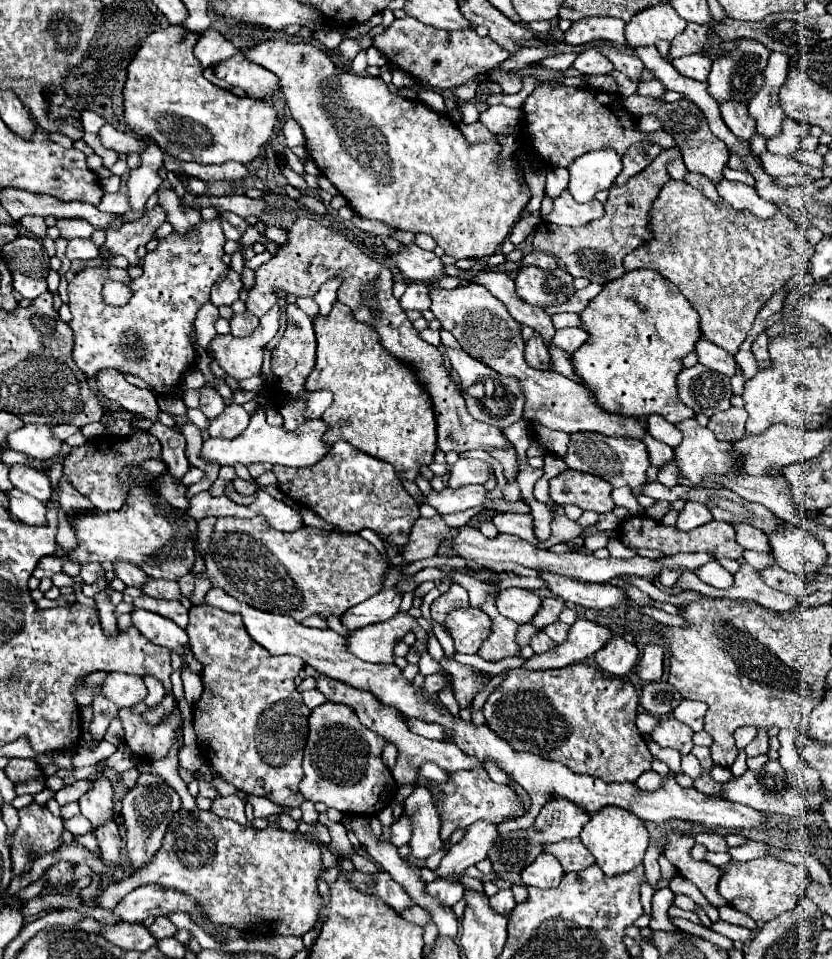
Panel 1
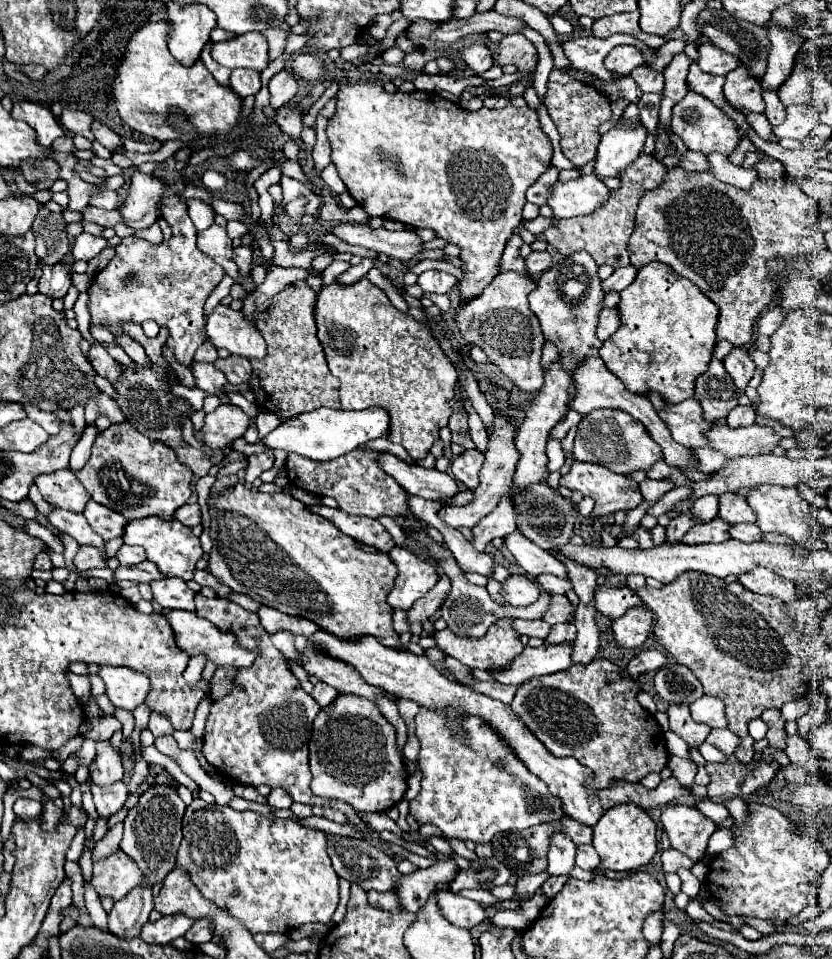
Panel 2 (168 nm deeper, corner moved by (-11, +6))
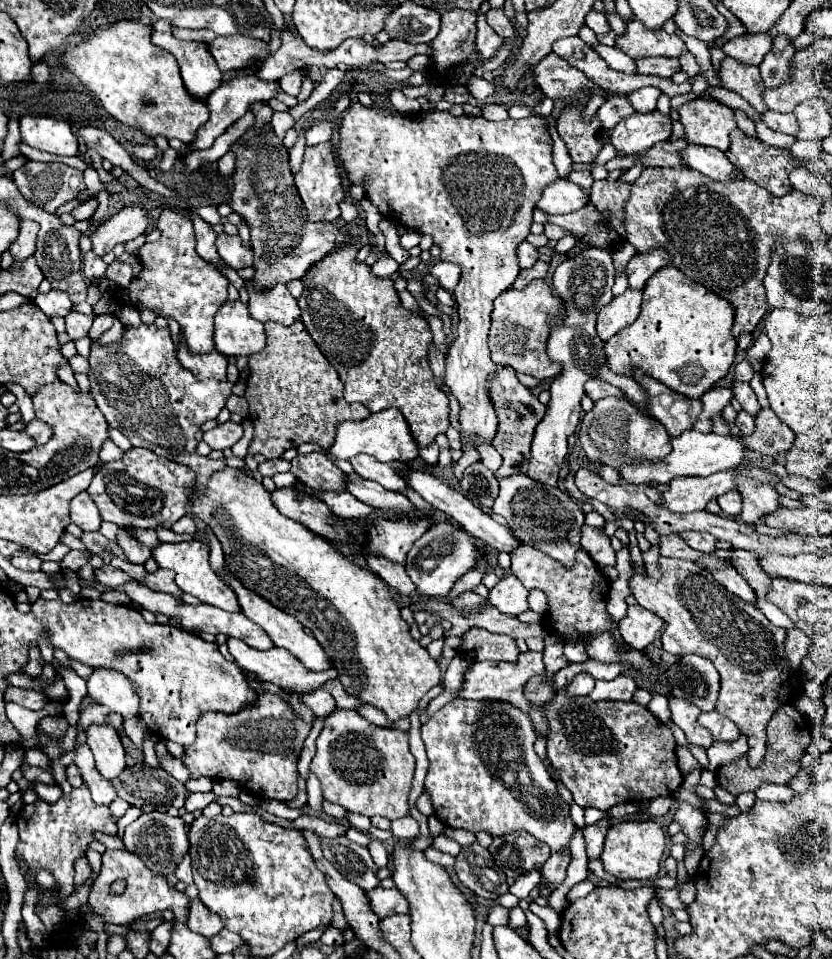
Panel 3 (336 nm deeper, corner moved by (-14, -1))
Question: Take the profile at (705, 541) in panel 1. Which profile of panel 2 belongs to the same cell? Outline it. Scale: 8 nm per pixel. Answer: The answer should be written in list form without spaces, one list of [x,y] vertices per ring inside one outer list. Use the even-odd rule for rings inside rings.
[[[714,518],[712,522],[700,524],[700,526],[692,526],[686,536],[684,536],[684,544],[706,544],[706,542],[724,542],[728,540],[728,524],[724,520]]]

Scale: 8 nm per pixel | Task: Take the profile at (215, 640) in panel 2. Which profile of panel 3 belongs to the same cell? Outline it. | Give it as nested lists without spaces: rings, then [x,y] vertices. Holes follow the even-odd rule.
[[[229,637],[227,639],[227,647],[229,647],[229,653],[235,657],[235,663],[243,669],[243,671],[251,671],[255,673],[261,681],[269,681],[269,683],[275,683],[283,689],[291,689],[295,693],[309,693],[313,689],[319,689],[327,679],[333,679],[337,675],[335,669],[329,669],[329,671],[321,671],[321,673],[315,673],[315,671],[307,671],[289,651],[285,649],[279,649],[279,647],[273,647],[269,651],[259,651],[259,649],[253,649],[249,647],[247,643],[243,643],[241,639],[233,639]]]

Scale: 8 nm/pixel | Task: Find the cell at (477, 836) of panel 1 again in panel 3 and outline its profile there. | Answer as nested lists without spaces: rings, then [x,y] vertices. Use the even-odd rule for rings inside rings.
[[[377,887],[375,891],[367,893],[373,911],[379,915],[379,919],[387,917],[387,915],[395,915],[395,913],[409,913],[411,909],[407,907],[407,899],[403,899],[403,895],[399,895],[399,891],[393,889],[385,889],[385,887]]]

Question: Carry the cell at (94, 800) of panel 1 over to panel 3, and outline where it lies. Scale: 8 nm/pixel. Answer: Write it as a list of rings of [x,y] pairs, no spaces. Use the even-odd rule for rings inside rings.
[[[91,725],[87,729],[87,745],[93,751],[97,769],[105,779],[113,781],[125,769],[125,751],[111,725]]]

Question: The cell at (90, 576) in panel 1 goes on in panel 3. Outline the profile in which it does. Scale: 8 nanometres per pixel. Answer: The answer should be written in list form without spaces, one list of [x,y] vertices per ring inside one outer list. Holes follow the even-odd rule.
[[[69,551],[63,559],[61,559],[61,567],[69,567],[73,571],[79,571],[83,565],[89,563],[91,553],[87,551]]]

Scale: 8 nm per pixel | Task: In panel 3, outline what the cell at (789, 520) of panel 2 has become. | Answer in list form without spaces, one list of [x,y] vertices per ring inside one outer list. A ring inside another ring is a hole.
[[[743,479],[739,481],[739,493],[743,497],[741,521],[747,525],[765,525],[765,517],[769,517],[781,507],[781,495],[773,487]]]

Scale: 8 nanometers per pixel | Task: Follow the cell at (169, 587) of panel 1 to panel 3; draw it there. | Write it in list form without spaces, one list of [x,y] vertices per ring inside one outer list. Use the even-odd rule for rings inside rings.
[[[103,565],[101,569],[95,569],[95,575],[97,575],[97,581],[103,583],[105,587],[109,587],[109,589],[121,587],[121,585],[133,581],[127,573],[119,571],[119,569],[115,569],[115,567],[109,567],[109,565]]]

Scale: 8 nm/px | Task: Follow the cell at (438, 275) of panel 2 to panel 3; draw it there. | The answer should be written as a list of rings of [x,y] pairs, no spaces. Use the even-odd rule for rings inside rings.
[[[439,261],[437,265],[433,265],[431,275],[435,277],[435,281],[437,281],[437,285],[439,285],[441,289],[445,289],[445,291],[451,293],[451,291],[455,289],[455,285],[459,283],[461,269],[459,269],[459,265],[455,265],[455,263]]]

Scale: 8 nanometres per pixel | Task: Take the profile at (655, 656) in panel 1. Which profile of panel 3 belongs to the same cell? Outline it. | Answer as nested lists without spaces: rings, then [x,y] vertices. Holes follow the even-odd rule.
[[[619,675],[611,681],[599,681],[595,689],[589,693],[593,701],[631,701],[633,693],[637,691],[637,683],[631,675]]]

